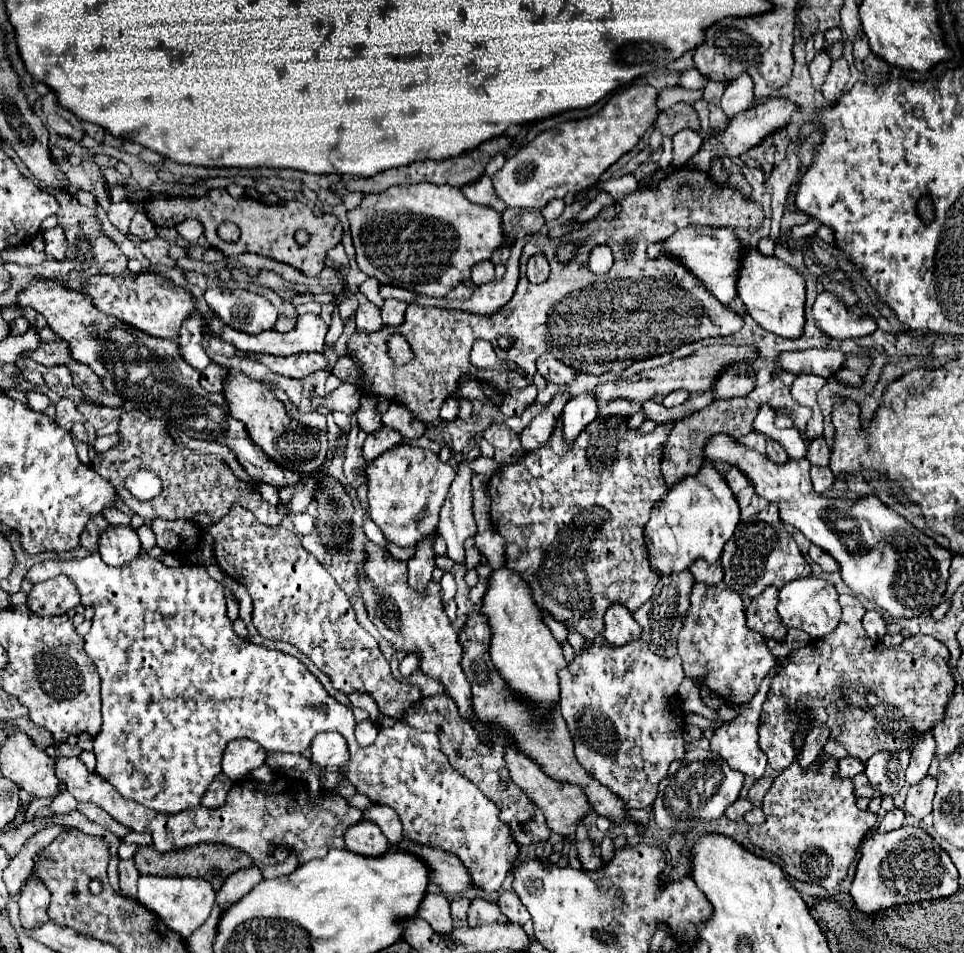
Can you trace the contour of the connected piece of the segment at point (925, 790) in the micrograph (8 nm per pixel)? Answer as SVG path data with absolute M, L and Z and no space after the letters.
M926 776L926 780L922 780L920 784L916 784L908 790L904 808L910 812L910 816L914 820L922 820L924 816L928 816L932 812L934 792L936 792L936 780L930 776Z

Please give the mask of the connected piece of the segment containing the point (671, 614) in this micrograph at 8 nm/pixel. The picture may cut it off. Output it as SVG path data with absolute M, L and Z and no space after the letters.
M686 570L682 574L670 574L666 578L660 578L660 582L654 588L654 594L648 602L644 602L636 612L634 620L642 626L642 640L650 646L650 650L662 658L672 658L678 654L678 632L684 626L686 612L690 608L690 592L694 586L694 576Z

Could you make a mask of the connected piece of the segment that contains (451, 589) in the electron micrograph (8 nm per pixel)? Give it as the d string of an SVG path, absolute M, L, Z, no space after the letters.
M446 572L440 580L440 586L442 586L442 602L450 602L456 594L456 584L454 584L454 576L450 572Z

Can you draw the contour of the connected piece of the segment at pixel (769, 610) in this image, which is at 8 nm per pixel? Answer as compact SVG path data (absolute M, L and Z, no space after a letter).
M768 586L758 598L754 598L746 610L746 626L752 632L760 632L776 642L786 642L788 628L782 624L780 614L776 610L778 604L778 588Z

